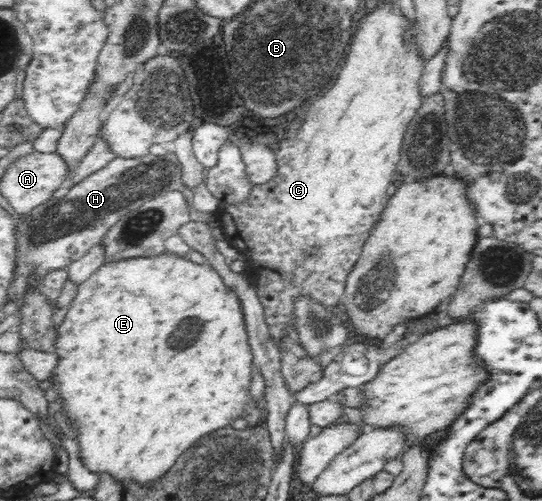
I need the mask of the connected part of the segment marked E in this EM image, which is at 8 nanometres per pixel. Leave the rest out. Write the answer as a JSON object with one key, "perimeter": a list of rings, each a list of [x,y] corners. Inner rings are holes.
{"perimeter":[[[168,251],[149,257],[131,257],[121,261],[104,263],[89,279],[77,286],[76,296],[68,306],[63,322],[57,327],[58,336],[54,345],[57,354],[57,367],[53,369],[52,387],[59,397],[63,413],[71,421],[71,427],[77,433],[78,458],[91,473],[109,473],[113,479],[125,483],[135,481],[139,485],[151,485],[163,475],[204,435],[229,426],[241,417],[250,398],[249,388],[252,380],[253,354],[248,344],[248,335],[244,324],[244,315],[237,294],[229,289],[221,279],[221,274],[208,263],[195,264],[186,257],[175,256]]]}

